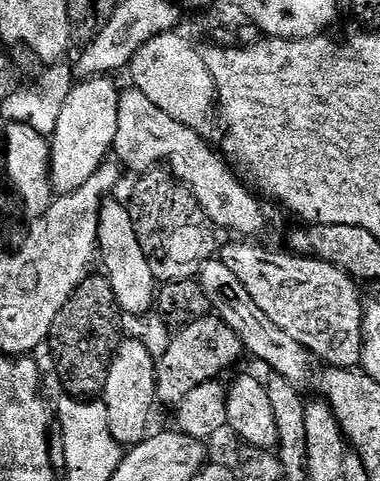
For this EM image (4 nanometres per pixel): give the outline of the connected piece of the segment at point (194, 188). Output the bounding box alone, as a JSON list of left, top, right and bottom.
[114,87,267,239]

